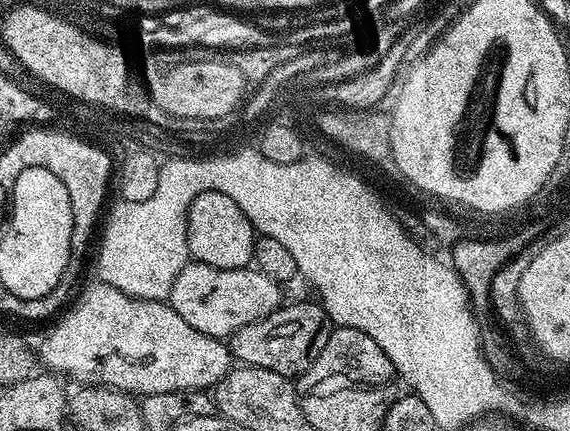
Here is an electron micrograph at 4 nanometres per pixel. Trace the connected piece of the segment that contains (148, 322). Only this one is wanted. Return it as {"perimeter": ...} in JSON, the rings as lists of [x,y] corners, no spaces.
{"perimeter":[[[95,283],[89,286],[88,293],[77,302],[76,308],[69,307],[55,321],[56,329],[45,338],[44,345],[38,348],[43,367],[44,364],[48,367],[45,369],[56,374],[65,372],[70,379],[81,380],[79,383],[84,386],[116,388],[120,392],[131,393],[136,398],[143,398],[150,394],[215,389],[217,382],[233,367],[229,345],[223,339],[194,330],[190,322],[182,319],[182,314],[173,310],[171,303],[134,298],[122,294],[122,290],[109,284]]]}

